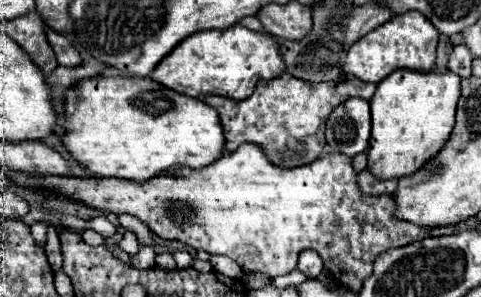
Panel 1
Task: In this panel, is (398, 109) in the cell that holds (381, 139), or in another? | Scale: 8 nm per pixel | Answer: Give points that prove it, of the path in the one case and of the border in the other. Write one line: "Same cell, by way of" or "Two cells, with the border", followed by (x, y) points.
Same cell, by way of (389, 121)

